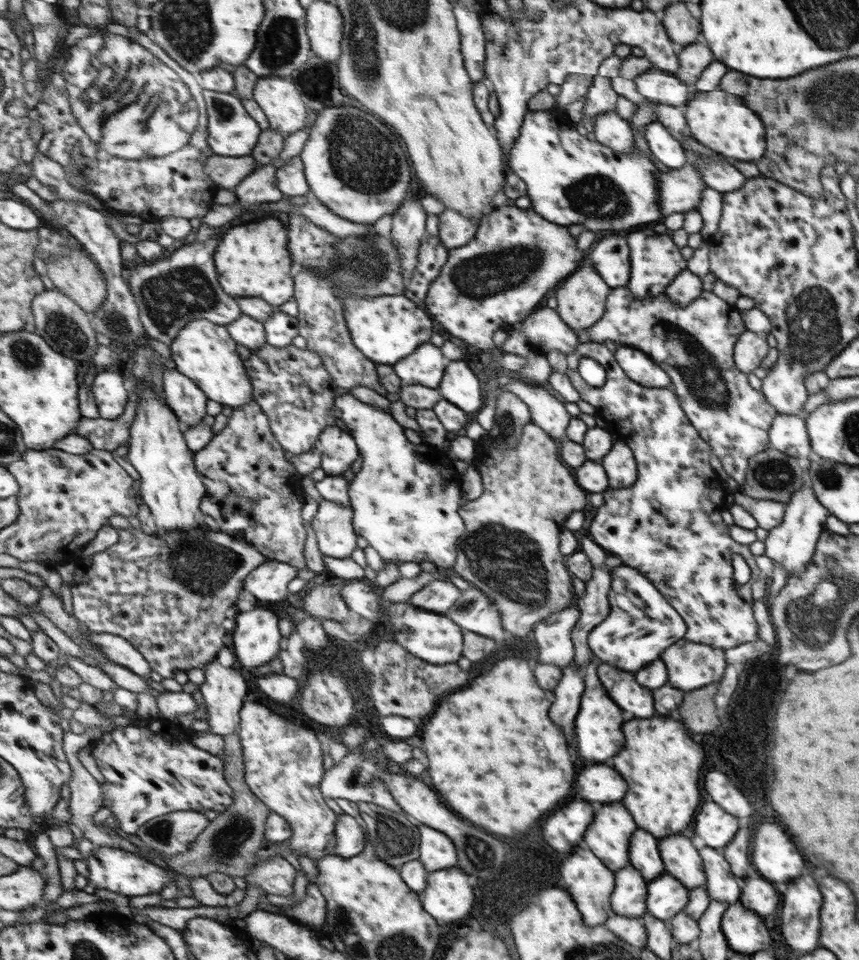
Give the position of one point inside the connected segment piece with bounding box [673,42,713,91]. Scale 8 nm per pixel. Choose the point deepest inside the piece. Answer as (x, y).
(694, 57)

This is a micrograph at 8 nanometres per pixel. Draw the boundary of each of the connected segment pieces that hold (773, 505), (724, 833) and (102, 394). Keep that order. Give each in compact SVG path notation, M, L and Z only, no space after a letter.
M739 489L732 493L732 498L735 504L742 506L756 520L756 526L763 530L771 530L781 522L785 505L782 502L757 500Z
M705 801L700 810L692 830L704 840L705 846L721 850L735 838L737 820L713 801Z
M121 369L97 371L97 378L92 382L100 417L107 420L117 420L125 414L128 408L129 391L127 380L121 376Z

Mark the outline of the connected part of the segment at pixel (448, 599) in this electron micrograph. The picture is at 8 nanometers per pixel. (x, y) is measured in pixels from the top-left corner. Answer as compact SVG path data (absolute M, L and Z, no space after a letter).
M447 578L430 582L423 590L414 594L408 602L416 605L417 608L445 614L461 597L462 590Z

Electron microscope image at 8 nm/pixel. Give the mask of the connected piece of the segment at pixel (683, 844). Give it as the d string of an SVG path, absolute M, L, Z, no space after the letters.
M664 836L659 839L659 851L666 872L680 880L685 889L705 886L706 878L701 857L687 837Z

